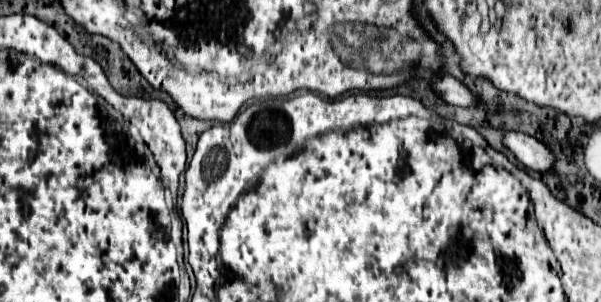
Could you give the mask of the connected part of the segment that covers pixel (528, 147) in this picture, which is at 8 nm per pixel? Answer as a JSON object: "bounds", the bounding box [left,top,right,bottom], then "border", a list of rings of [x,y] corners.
{"bounds":[504,131,556,173],"border":[[[510,131],[504,137],[504,145],[516,155],[520,163],[524,163],[532,171],[546,173],[546,171],[552,171],[556,163],[556,155],[536,137]]]}

